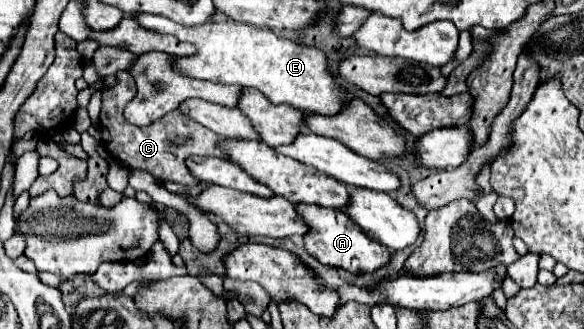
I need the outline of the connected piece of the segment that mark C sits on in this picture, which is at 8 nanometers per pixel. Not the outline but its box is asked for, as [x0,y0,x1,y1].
[101,71,227,185]

